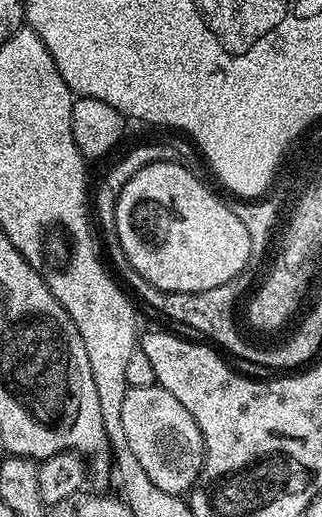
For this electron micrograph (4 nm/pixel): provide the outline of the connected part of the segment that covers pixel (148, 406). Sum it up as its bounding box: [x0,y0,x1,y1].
[123,386,205,497]

